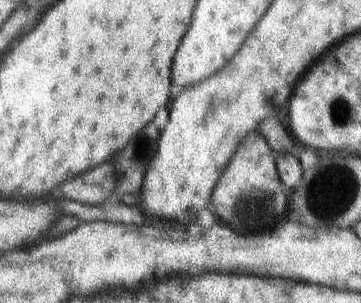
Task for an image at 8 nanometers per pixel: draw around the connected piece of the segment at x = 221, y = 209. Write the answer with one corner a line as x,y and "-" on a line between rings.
255,132
245,135
241,145
229,159
225,171
213,187
210,201
216,207
215,218
241,235
265,233
272,231
283,219
287,207
287,197
280,181
274,159
265,137

